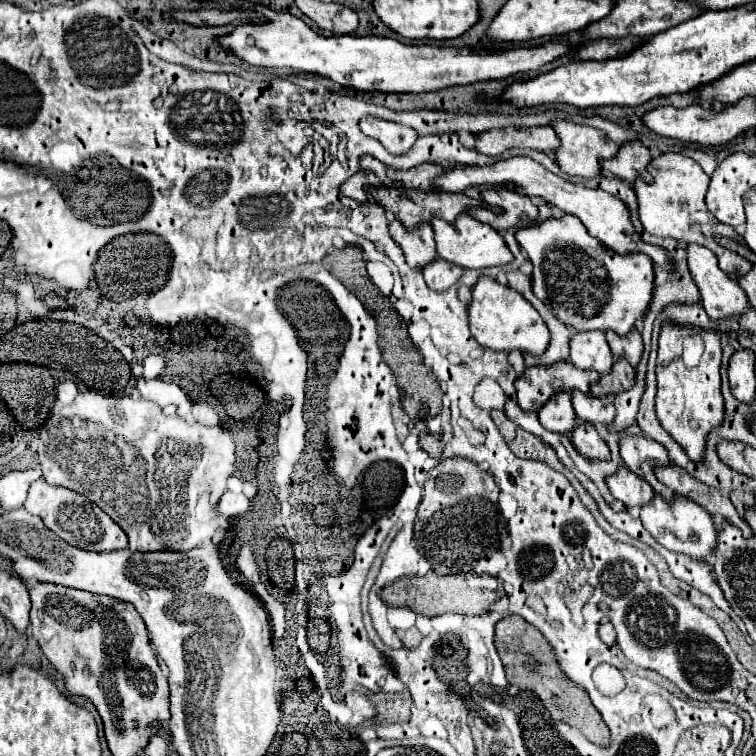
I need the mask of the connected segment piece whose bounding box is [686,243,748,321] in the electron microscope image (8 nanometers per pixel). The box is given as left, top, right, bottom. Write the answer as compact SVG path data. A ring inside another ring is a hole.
M688 245L688 269L700 291L700 301L712 321L740 315L748 307L748 299L738 281L718 267L716 255L700 245Z

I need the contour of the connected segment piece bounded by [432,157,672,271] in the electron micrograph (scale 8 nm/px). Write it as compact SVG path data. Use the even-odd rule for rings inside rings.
M510 157L504 161L498 161L494 165L464 165L464 167L454 167L450 171L444 171L444 175L438 175L432 183L438 191L464 191L466 187L494 187L494 185L510 185L512 191L528 195L528 197L542 197L546 203L560 207L564 213L572 213L576 215L582 225L588 229L588 233L596 239L600 239L606 247L618 251L618 253L644 253L650 255L650 259L654 263L660 265L668 265L672 271L672 263L668 261L668 251L664 251L662 247L654 247L650 243L644 243L636 233L634 227L630 223L630 215L628 209L624 207L624 203L620 203L620 199L600 191L600 189L590 189L584 185L574 185L568 183L566 179L548 173L540 163L536 163L530 157Z

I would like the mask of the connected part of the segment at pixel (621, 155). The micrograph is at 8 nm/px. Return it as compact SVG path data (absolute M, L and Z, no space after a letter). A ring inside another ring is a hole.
M630 141L630 143L620 145L616 157L604 159L600 165L602 165L602 171L612 173L612 175L632 183L638 177L648 179L646 167L648 167L650 159L652 159L650 151L640 141Z

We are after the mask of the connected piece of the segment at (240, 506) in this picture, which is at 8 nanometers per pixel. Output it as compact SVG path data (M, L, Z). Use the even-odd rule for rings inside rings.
M226 491L218 503L218 511L228 515L228 517L236 517L240 513L246 513L250 507L250 501L244 493L234 493L234 491Z

